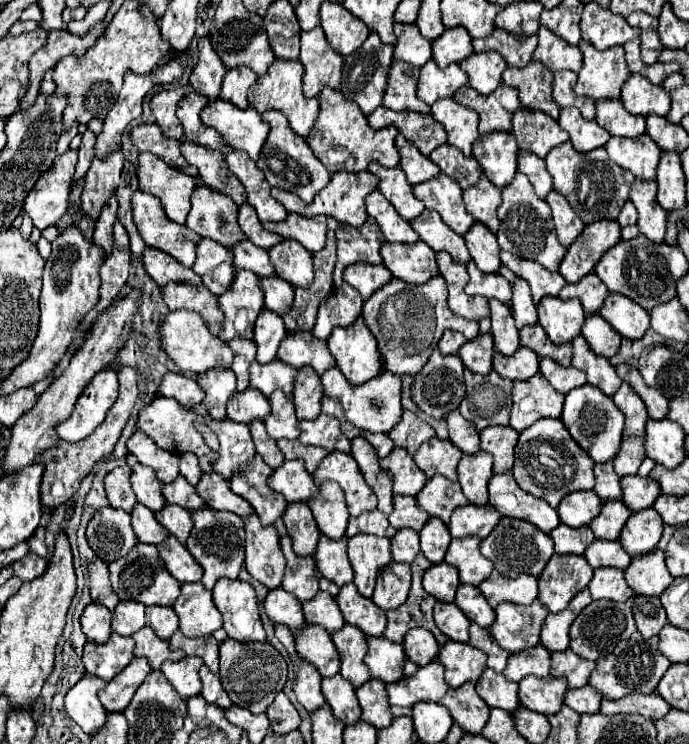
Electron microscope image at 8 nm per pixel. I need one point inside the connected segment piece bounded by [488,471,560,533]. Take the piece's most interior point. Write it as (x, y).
(505, 495)

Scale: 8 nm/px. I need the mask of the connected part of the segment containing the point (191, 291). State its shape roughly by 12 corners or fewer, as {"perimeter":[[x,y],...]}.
{"perimeter":[[168,283],[162,299],[170,311],[204,317],[218,337],[224,313],[204,285]]}

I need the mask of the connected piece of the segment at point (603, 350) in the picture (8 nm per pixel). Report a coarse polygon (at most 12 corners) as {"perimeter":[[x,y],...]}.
{"perimeter":[[600,315],[586,317],[582,335],[596,355],[618,353],[622,337]]}

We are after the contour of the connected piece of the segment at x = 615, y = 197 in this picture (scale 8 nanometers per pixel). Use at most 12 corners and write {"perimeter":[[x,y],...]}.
{"perimeter":[[604,147],[550,151],[554,189],[586,225],[616,219],[634,175]]}

